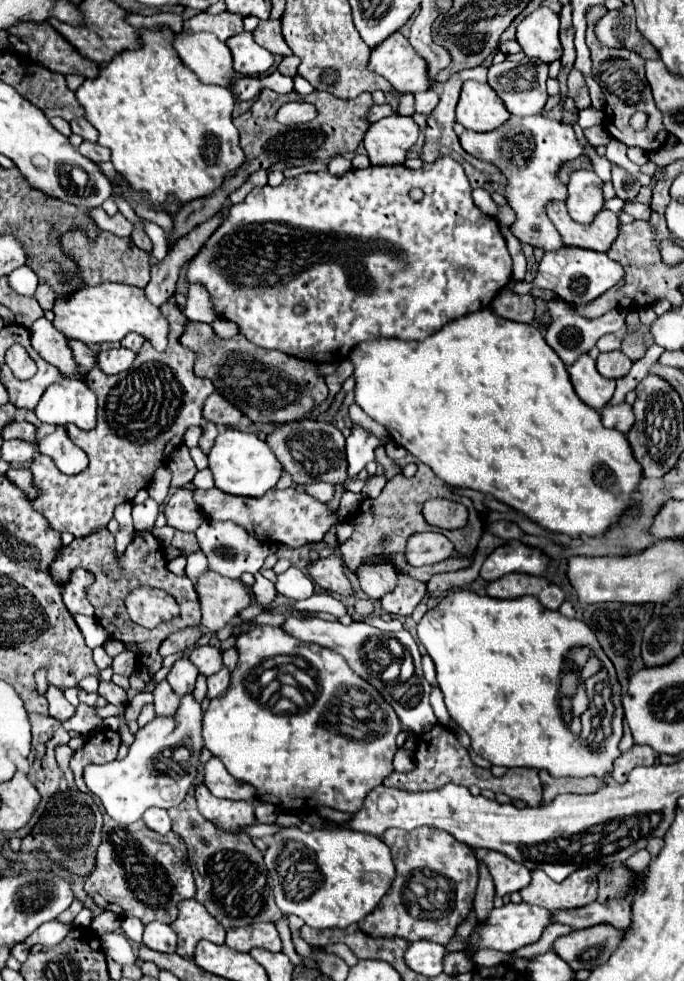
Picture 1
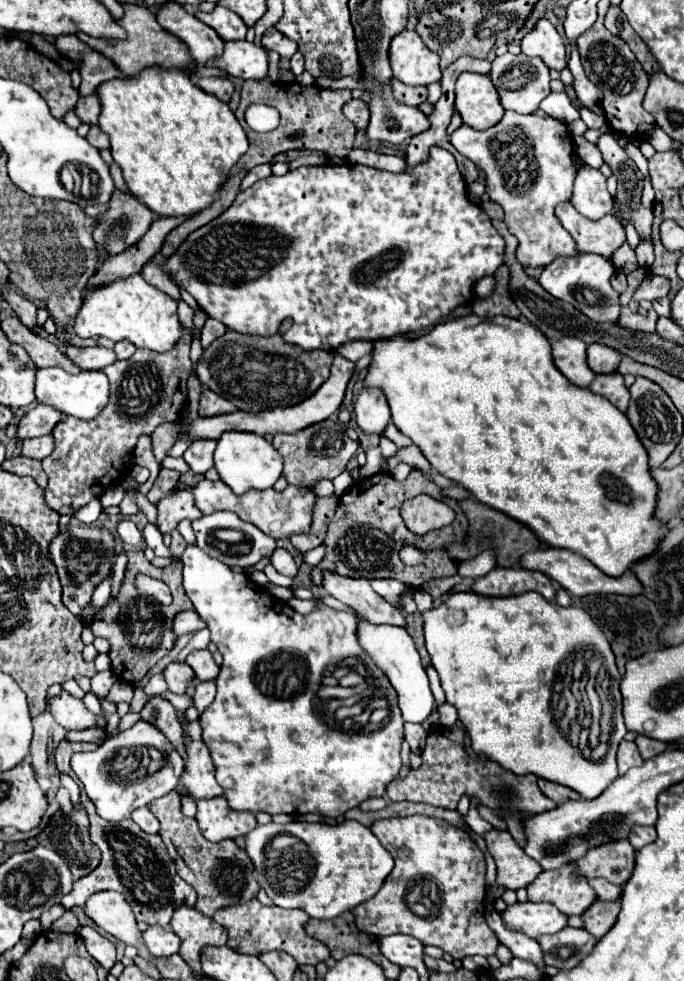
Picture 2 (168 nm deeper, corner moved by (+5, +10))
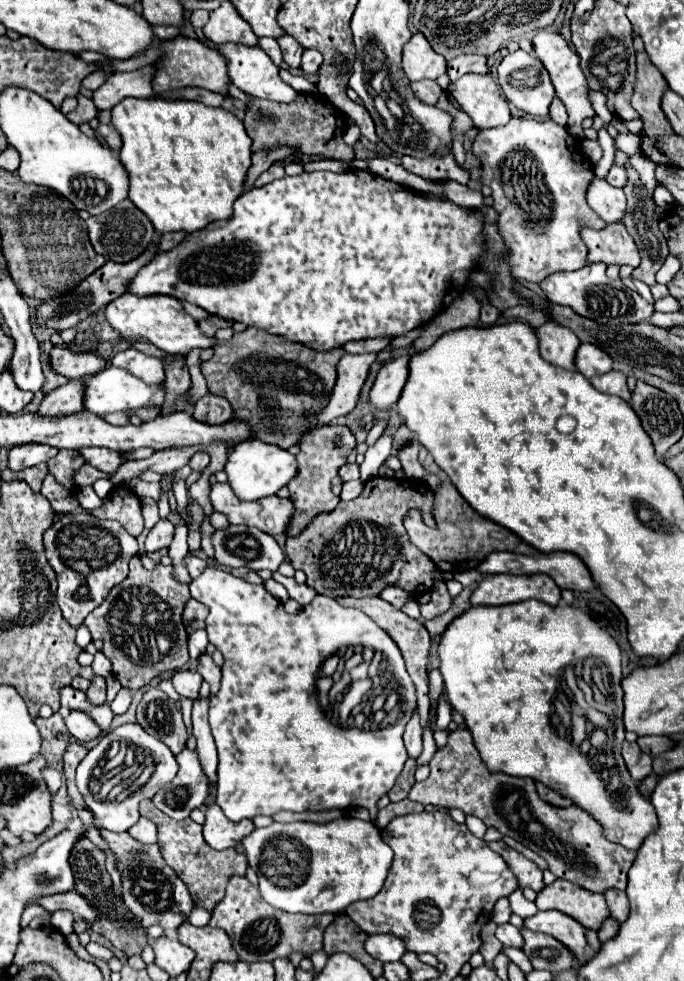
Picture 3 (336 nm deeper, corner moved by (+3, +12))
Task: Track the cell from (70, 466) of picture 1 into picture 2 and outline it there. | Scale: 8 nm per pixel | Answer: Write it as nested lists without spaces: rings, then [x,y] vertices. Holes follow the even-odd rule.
[[[52,434],[48,436],[40,436],[40,438],[30,438],[22,442],[22,454],[34,460],[42,460],[46,456],[50,456],[54,450],[54,438]]]

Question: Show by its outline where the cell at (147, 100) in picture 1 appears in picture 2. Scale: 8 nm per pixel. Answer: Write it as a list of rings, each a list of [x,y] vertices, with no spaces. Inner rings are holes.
[[[146,66],[140,74],[102,82],[96,96],[102,104],[98,126],[110,136],[114,162],[122,168],[130,192],[160,216],[184,216],[208,208],[230,168],[248,150],[248,138],[228,104],[198,88],[186,70]]]

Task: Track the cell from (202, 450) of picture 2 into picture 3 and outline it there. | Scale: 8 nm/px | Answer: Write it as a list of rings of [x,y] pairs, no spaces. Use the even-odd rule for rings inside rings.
[[[198,452],[198,454],[194,454],[194,456],[190,458],[188,466],[190,466],[194,472],[202,472],[202,470],[208,466],[208,462],[210,462],[210,456],[204,454],[204,452]]]

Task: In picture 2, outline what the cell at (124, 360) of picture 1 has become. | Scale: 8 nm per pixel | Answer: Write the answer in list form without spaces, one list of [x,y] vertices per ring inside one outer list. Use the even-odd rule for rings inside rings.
[[[66,346],[66,354],[72,362],[76,362],[82,370],[102,370],[116,362],[116,352],[112,348],[102,348],[102,346]]]

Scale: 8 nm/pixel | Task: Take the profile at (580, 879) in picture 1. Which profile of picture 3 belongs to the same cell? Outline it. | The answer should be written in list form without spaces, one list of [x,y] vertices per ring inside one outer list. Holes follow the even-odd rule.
[[[560,878],[554,884],[546,886],[542,892],[538,892],[536,906],[538,910],[558,910],[562,914],[568,914],[584,928],[594,932],[598,932],[604,920],[610,916],[602,894],[588,892]]]

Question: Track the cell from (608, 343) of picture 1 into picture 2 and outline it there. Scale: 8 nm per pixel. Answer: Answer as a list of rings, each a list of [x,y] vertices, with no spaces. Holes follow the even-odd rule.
[[[650,310],[646,318],[642,318],[640,314],[622,314],[616,324],[620,328],[626,328],[626,330],[632,330],[632,332],[654,332],[654,322],[656,322],[656,312]]]

